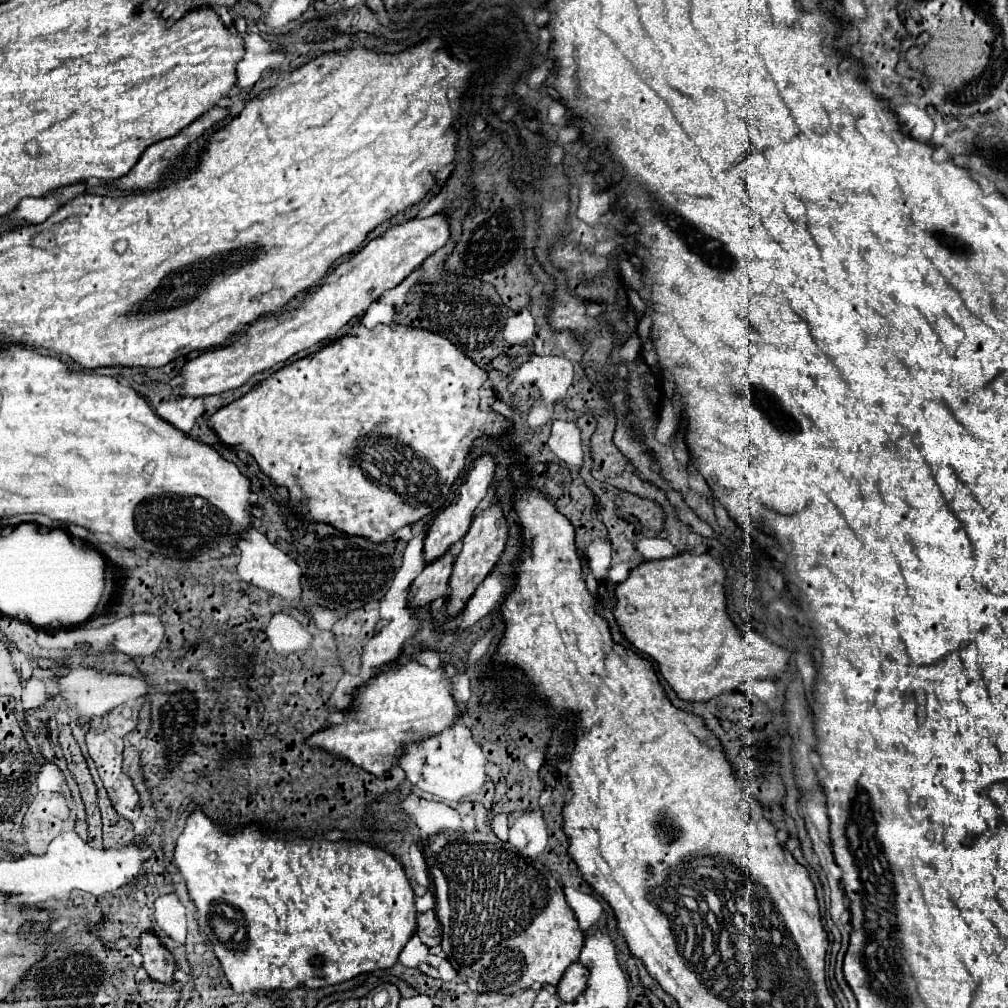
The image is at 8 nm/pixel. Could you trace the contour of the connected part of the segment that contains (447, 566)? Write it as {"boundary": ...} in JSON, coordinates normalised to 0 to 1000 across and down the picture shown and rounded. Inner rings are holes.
{"boundary":[[[445,548],[434,554],[432,558],[424,560],[406,583],[406,591],[404,591],[406,603],[420,603],[432,597],[434,593],[443,591],[447,563],[449,563],[449,554]]]}

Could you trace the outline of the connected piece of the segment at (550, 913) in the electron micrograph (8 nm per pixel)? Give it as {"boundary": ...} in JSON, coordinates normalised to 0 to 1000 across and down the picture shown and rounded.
{"boundary":[[[434,825],[424,829],[418,839],[434,895],[432,907],[439,923],[438,942],[447,958],[465,970],[471,984],[511,986],[531,974],[551,978],[559,964],[574,952],[580,927],[561,893],[559,881],[537,855],[517,849],[505,835],[497,835],[491,829],[477,833],[475,825]]]}

